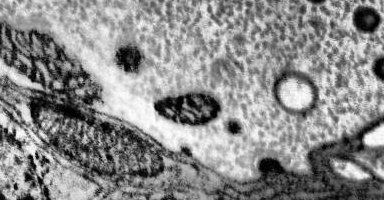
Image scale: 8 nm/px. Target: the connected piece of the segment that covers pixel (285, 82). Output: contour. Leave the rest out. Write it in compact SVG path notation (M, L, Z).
M288 73L278 81L276 97L284 109L288 109L292 113L304 113L304 111L312 109L312 105L316 101L316 89L302 75Z

